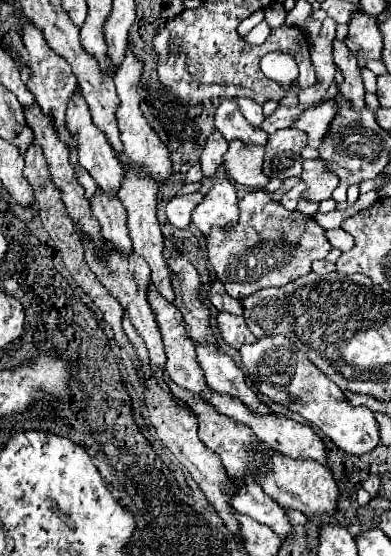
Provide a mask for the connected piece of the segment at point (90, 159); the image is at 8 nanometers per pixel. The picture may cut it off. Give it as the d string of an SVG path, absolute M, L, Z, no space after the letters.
M80 93L74 95L74 99L70 101L68 105L68 111L66 111L66 123L68 123L68 129L70 133L74 135L74 141L80 149L78 153L78 161L80 165L96 179L98 187L108 193L108 195L118 195L120 187L122 187L122 181L124 181L124 163L120 159L118 153L114 153L114 147L106 141L106 133L102 133L102 129L98 129L94 123L92 123L92 117L90 117L90 109L88 109L88 103L82 99Z

